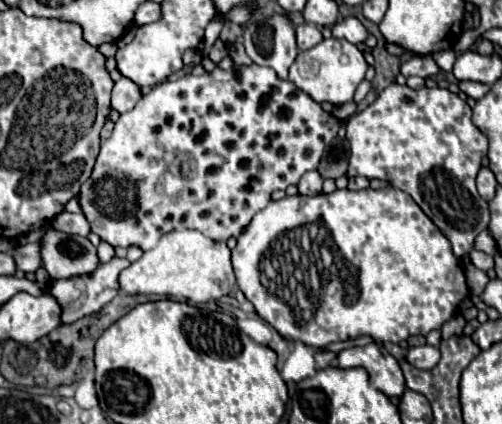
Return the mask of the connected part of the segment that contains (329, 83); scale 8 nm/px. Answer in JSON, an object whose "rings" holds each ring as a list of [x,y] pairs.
{"rings":[[[330,37],[318,43],[316,47],[298,53],[296,61],[290,67],[290,81],[318,103],[328,101],[332,105],[342,105],[352,101],[352,95],[358,83],[364,79],[366,69],[368,63],[364,61],[364,55],[354,43],[348,43],[346,39]]]}

